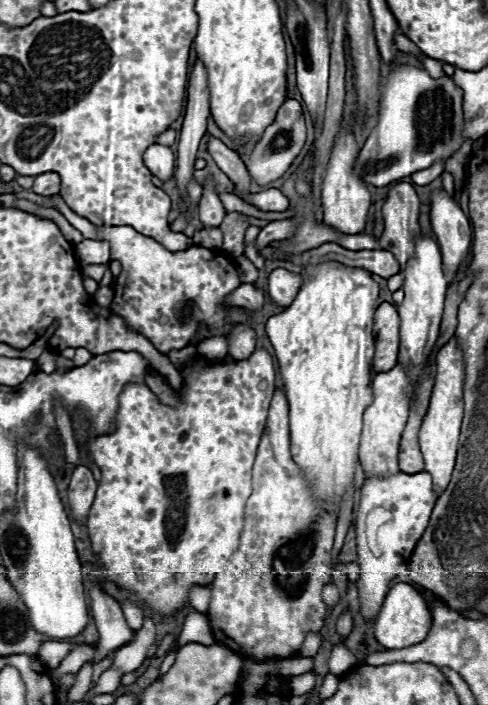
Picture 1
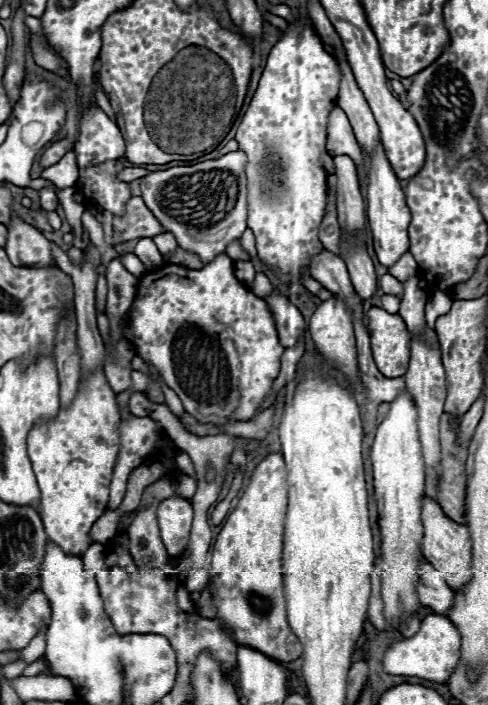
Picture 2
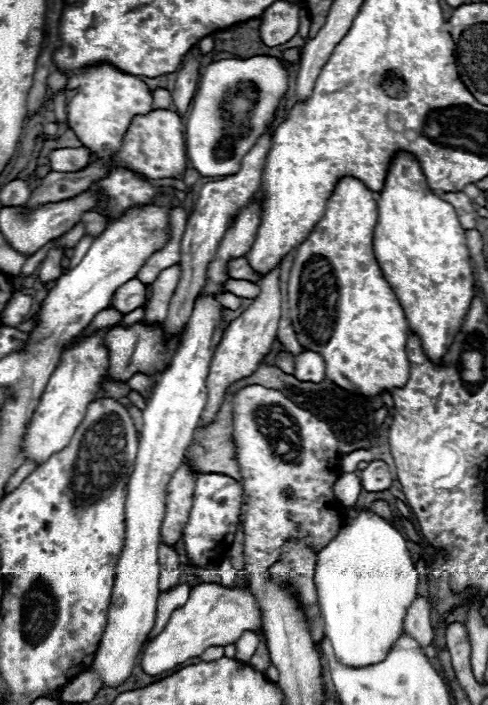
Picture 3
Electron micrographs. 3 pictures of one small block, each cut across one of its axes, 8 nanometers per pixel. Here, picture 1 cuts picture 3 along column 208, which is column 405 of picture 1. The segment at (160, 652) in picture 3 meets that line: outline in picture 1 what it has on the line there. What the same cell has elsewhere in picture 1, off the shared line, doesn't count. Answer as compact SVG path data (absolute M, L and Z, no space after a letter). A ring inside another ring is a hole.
M400 582L388 590L372 626L374 626L374 638L384 648L388 648L388 650L408 648L408 646L422 642L428 636L428 630L432 626L432 614L428 610L428 604L422 598L422 594L418 590L414 590L410 584Z

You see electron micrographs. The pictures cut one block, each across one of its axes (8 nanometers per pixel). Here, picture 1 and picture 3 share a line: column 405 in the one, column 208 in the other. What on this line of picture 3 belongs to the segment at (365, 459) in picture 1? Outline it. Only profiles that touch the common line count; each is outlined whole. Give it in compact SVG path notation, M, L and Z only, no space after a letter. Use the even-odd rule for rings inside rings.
M280 268L272 270L270 274L266 274L258 284L262 288L260 296L252 300L252 304L248 306L246 312L242 312L242 316L238 316L234 322L228 324L224 338L220 342L220 346L214 352L208 376L206 376L206 384L208 384L208 404L204 408L204 412L200 414L200 426L208 428L208 424L212 424L212 420L216 418L226 390L236 382L242 380L244 376L248 376L248 372L256 372L256 364L260 364L260 360L264 360L264 356L270 352L272 342L276 338L276 328L278 328L278 320L280 320L280 288L278 288L278 272Z

